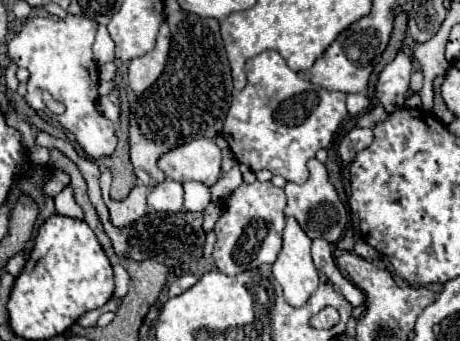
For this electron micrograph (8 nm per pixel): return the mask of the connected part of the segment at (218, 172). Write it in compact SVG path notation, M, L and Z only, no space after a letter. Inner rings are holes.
M194 139L174 151L166 153L158 161L168 179L178 183L200 181L212 187L222 177L222 155L214 139Z

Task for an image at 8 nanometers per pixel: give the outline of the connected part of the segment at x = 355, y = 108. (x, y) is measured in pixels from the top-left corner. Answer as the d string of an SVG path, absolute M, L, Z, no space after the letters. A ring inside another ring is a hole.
M348 95L348 113L350 115L358 115L362 111L366 111L370 107L370 99L366 95Z

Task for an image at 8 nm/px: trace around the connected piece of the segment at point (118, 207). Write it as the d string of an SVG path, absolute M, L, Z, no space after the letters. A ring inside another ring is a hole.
M136 185L130 195L122 201L114 201L108 197L104 197L104 203L110 209L110 219L116 227L126 227L130 223L134 223L136 219L146 215L146 195L150 193L150 187L146 185Z

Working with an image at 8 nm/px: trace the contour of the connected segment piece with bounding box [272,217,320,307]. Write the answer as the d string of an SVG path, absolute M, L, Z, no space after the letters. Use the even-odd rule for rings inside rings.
M294 217L286 219L282 251L272 265L276 281L282 285L284 299L292 307L302 307L316 291L320 279L310 257L310 237L300 229Z

